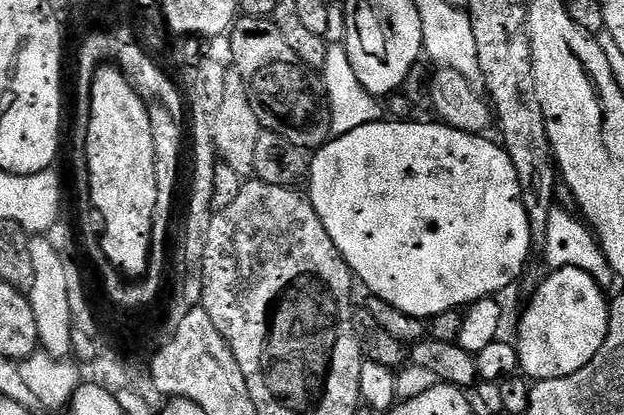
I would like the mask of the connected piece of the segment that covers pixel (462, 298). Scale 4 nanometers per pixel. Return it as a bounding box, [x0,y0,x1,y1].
[307,119,535,319]

